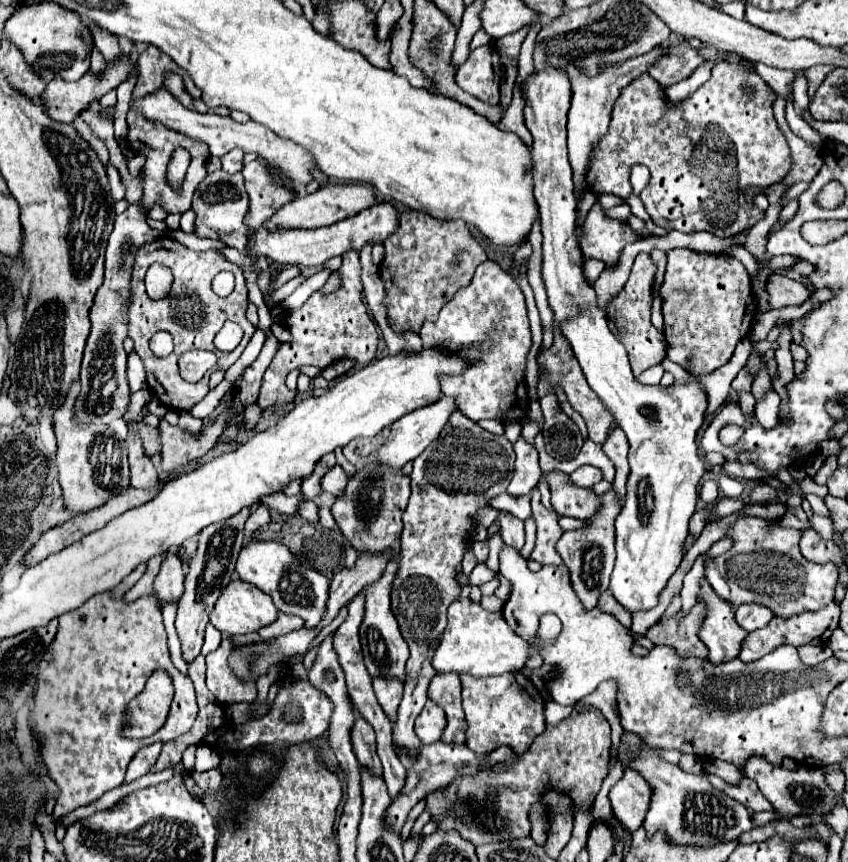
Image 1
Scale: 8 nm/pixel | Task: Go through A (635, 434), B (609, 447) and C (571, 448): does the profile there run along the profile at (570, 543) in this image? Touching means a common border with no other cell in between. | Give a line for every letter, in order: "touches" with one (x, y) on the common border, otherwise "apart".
A: touches (614, 545)
B: touches (616, 492)
C: apart

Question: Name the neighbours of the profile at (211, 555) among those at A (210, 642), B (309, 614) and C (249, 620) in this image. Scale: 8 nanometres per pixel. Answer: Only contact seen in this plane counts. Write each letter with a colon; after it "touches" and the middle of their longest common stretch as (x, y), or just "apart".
A: touches (203, 637)
B: touches (237, 558)
C: touches (217, 600)

